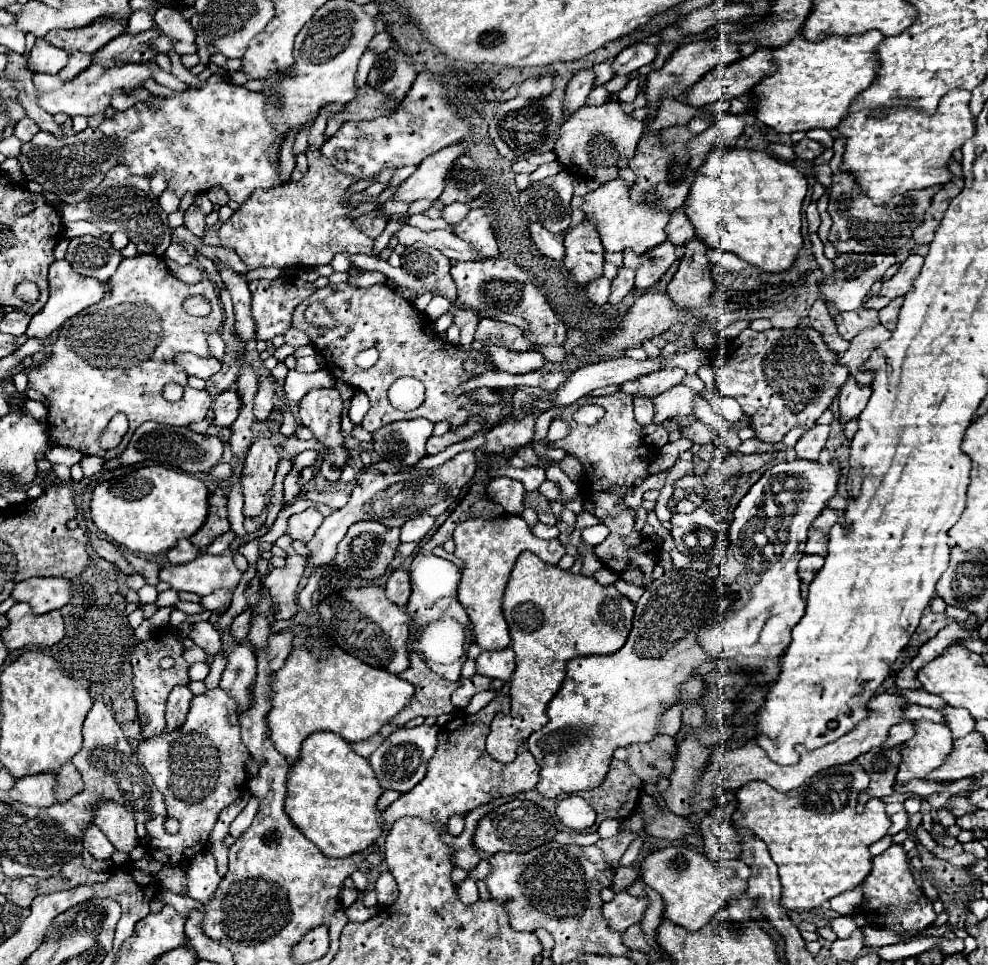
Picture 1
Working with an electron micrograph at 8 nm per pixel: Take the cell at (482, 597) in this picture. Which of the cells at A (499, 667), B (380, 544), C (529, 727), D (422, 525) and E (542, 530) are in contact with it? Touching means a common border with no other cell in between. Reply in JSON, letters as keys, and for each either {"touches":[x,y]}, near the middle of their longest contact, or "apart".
{"A":{"touches":[496,648]},"B":"apart","C":{"touches":[507,583]},"D":"apart","E":{"touches":[541,538]}}

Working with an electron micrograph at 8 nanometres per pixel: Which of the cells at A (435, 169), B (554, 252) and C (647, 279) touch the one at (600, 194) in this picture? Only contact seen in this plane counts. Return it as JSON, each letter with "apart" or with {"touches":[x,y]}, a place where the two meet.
{"A":"apart","B":"apart","C":{"touches":[646,250]}}

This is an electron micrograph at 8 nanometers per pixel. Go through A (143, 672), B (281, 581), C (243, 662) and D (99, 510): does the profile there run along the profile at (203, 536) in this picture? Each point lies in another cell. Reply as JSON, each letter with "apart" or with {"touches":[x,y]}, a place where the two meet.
{"A":"apart","B":"apart","C":"apart","D":{"touches":[205,517]}}

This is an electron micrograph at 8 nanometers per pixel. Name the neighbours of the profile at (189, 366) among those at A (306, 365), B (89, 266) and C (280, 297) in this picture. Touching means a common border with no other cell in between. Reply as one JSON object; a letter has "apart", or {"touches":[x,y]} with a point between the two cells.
{"A":"apart","B":"apart","C":"apart"}

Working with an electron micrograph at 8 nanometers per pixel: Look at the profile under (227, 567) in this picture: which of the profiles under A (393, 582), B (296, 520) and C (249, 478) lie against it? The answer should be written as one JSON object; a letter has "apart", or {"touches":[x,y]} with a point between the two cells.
{"A":"apart","B":"apart","C":"apart"}

